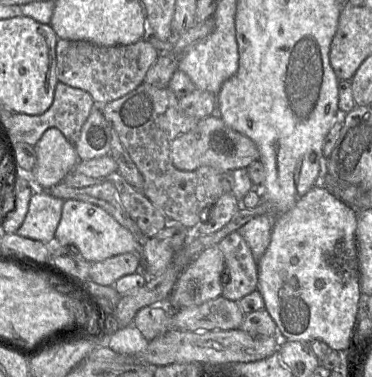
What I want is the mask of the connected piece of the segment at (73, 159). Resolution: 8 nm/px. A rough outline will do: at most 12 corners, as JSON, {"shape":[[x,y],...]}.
{"shape":[[57,128],[34,148],[38,189],[62,182],[80,161]]}

